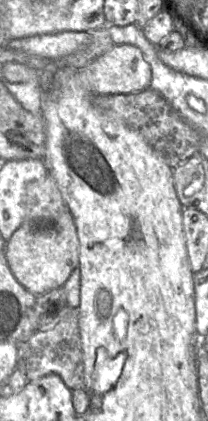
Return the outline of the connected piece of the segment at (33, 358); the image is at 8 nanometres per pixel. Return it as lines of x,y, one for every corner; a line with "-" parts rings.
69,306
66,314
54,326
36,331
25,342
18,344
16,368
26,376
28,382
56,374
69,389
85,389
78,307

